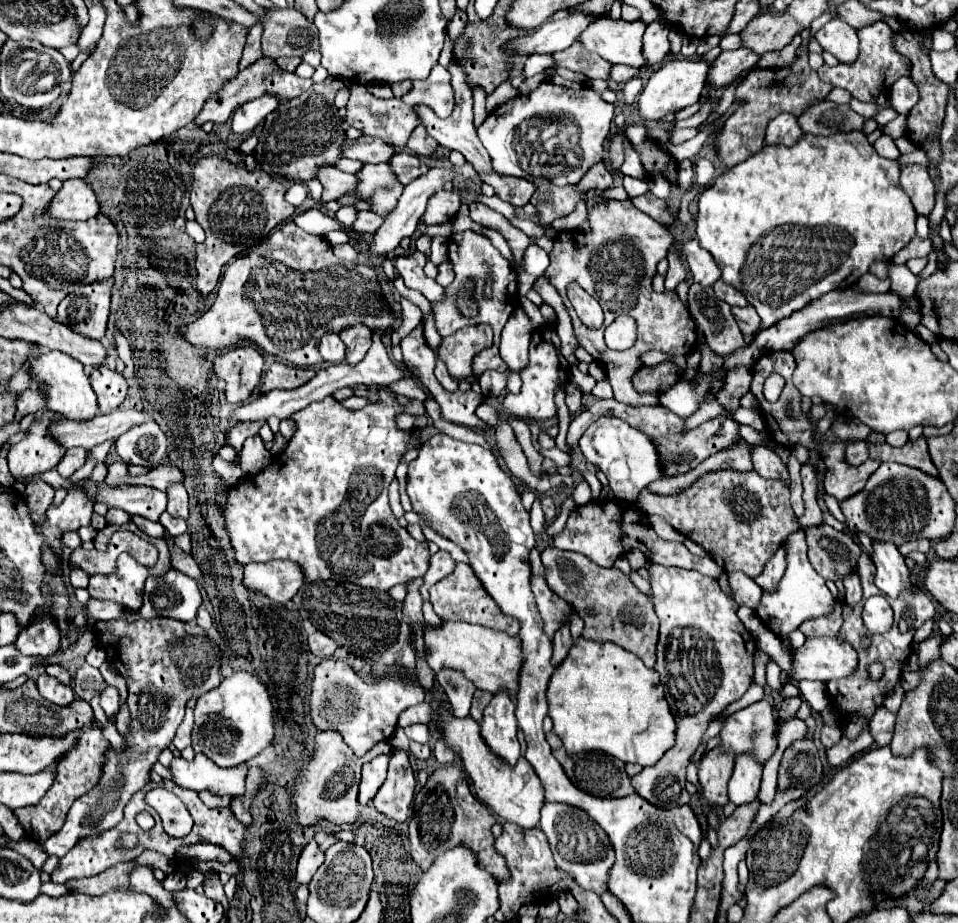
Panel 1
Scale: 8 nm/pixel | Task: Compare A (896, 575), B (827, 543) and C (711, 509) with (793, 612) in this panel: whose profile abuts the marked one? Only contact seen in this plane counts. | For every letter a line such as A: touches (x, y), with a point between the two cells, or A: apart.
A: apart
B: touches (810, 561)
C: touches (791, 533)

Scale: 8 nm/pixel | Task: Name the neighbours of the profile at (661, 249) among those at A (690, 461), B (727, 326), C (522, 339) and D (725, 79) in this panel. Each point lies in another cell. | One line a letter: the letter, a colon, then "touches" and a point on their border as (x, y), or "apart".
A: touches (644, 405)
B: touches (692, 320)
C: apart
D: apart

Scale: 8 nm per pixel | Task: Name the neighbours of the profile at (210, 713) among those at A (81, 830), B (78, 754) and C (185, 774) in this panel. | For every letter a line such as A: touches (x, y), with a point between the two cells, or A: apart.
A: touches (210, 690)
B: apart
C: touches (217, 763)

